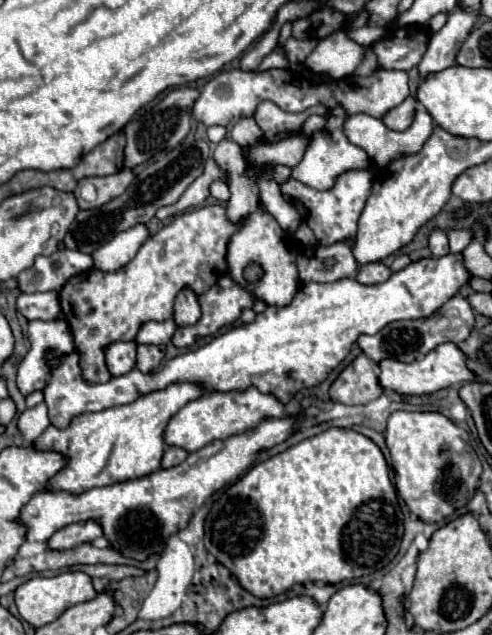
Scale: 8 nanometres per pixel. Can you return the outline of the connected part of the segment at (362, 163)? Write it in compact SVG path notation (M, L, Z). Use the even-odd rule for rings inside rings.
M336 107L330 111L328 123L322 131L316 131L312 135L312 145L308 147L308 153L304 155L304 159L300 161L300 165L296 169L292 169L292 177L312 189L318 191L326 191L332 189L336 179L346 173L346 171L354 171L354 169L366 169L370 167L370 157L356 145L352 145L346 137L344 131L340 129L340 125L344 123L344 117L348 117L348 113L344 113L344 109Z

